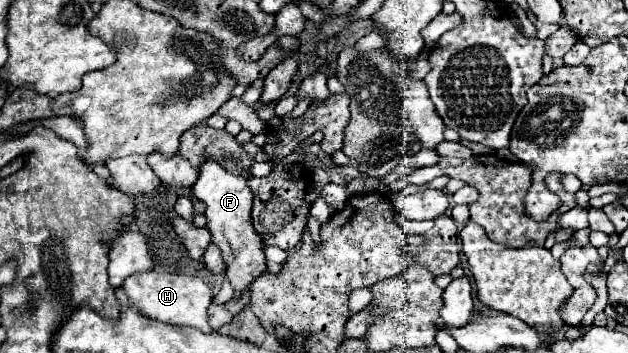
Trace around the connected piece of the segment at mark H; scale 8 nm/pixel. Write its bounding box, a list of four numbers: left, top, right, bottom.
[123,270,213,332]

